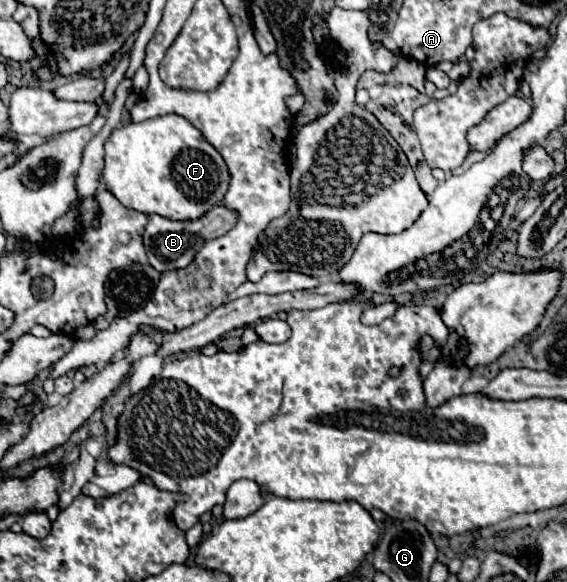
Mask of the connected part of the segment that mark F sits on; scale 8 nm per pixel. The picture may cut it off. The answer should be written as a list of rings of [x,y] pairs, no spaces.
[[[163,115],[143,123],[127,123],[119,129],[113,129],[105,143],[105,165],[101,171],[101,179],[107,189],[117,197],[121,205],[141,213],[157,213],[169,219],[197,219],[201,213],[215,207],[227,187],[229,187],[229,171],[223,169],[223,157],[205,141],[199,129],[195,129],[181,115]]]

